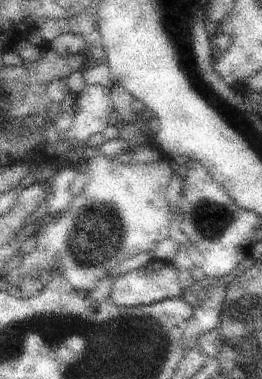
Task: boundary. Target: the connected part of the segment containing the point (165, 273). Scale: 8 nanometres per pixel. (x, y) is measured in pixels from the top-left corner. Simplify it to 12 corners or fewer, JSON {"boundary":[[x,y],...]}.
{"boundary":[[151,260],[117,276],[109,296],[137,308],[181,298],[177,268]]}

